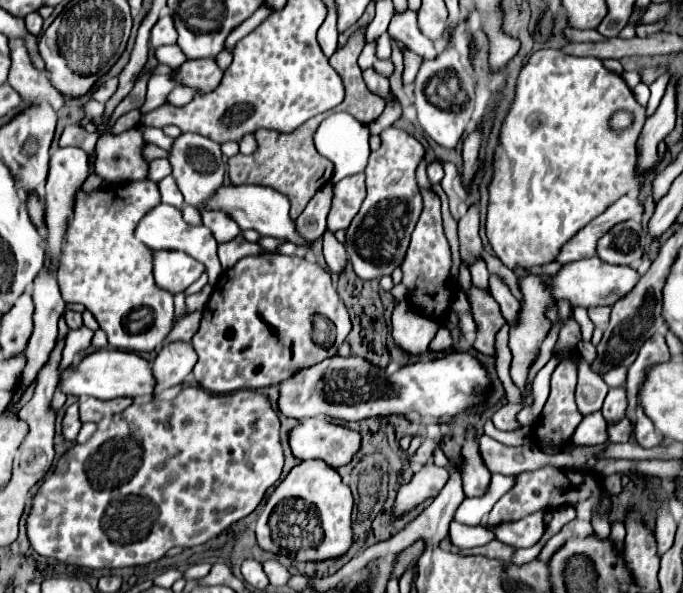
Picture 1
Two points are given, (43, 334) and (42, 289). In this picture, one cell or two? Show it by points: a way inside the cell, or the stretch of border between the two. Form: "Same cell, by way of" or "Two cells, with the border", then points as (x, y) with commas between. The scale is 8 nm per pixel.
Same cell, by way of (43, 312)

